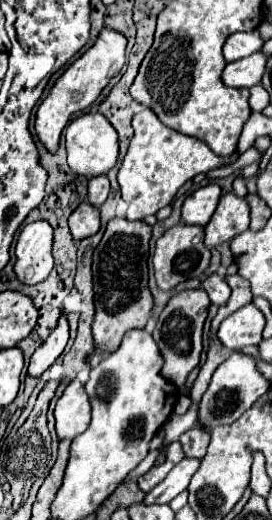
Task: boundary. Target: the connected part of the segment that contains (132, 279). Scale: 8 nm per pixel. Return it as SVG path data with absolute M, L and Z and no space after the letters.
M113 218L107 224L103 240L93 252L93 286L95 286L95 318L93 340L95 356L113 352L121 344L125 332L133 328L145 328L153 312L153 296L149 290L149 238L151 226L145 222L129 222L125 218Z

